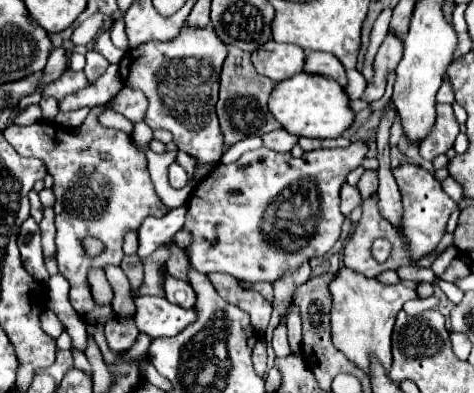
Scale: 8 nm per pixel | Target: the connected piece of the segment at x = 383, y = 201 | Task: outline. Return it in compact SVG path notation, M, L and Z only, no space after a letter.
M387 110L385 118L379 124L377 130L377 160L379 160L379 208L383 216L389 222L399 222L401 218L401 194L395 184L395 178L391 174L391 158L389 158L389 126L397 114L393 110Z

